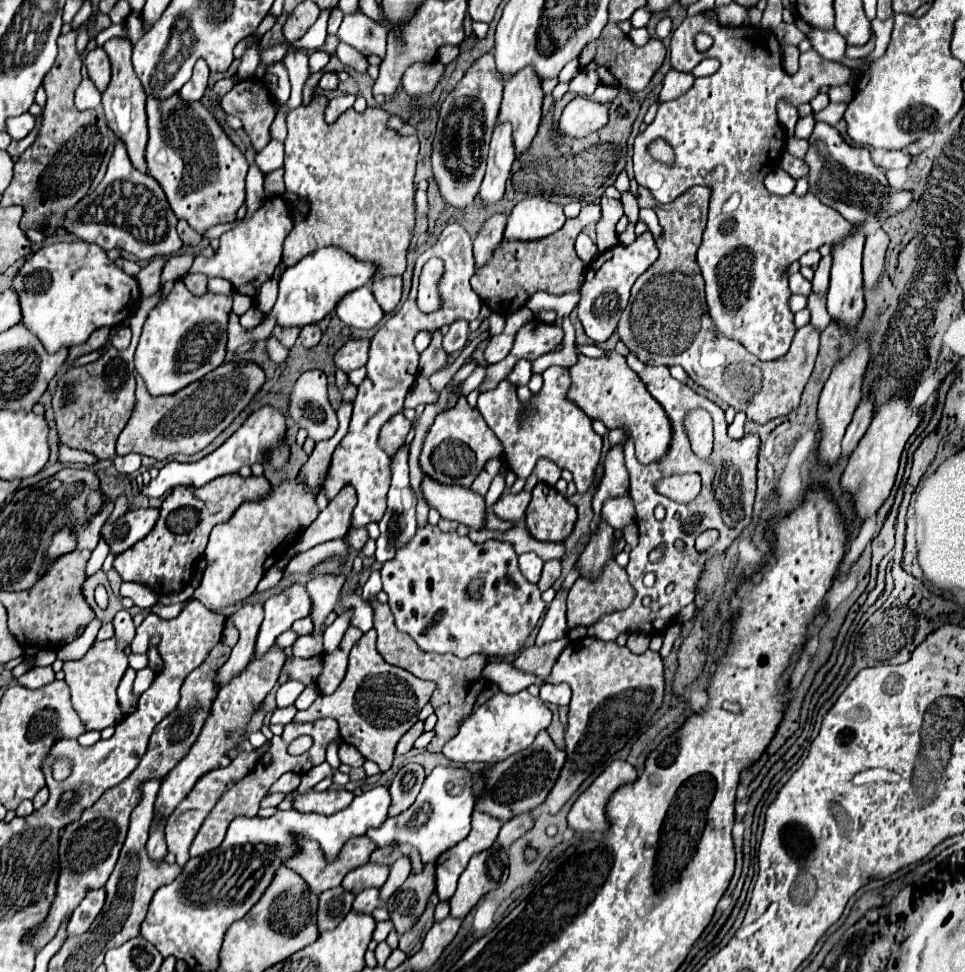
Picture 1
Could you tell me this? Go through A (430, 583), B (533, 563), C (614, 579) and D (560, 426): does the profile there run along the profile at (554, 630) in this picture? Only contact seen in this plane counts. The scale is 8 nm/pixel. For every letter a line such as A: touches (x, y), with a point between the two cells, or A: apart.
A: touches (542, 616)
B: apart
C: touches (566, 610)
D: apart

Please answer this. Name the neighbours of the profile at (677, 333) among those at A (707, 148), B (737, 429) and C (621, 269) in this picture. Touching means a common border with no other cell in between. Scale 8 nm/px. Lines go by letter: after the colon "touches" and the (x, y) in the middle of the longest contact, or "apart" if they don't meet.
A: touches (702, 276)
B: touches (744, 413)
C: touches (635, 282)

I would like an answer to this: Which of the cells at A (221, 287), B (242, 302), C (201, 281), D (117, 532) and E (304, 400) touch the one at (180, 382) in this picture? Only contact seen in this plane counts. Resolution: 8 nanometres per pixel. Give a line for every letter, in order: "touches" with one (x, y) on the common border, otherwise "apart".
A: touches (219, 294)
B: touches (232, 304)
C: touches (192, 292)
D: apart
E: apart

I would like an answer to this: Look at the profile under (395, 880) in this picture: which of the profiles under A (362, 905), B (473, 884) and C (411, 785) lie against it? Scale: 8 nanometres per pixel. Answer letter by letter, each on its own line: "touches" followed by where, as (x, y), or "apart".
A: touches (379, 897)
B: apart
C: apart

